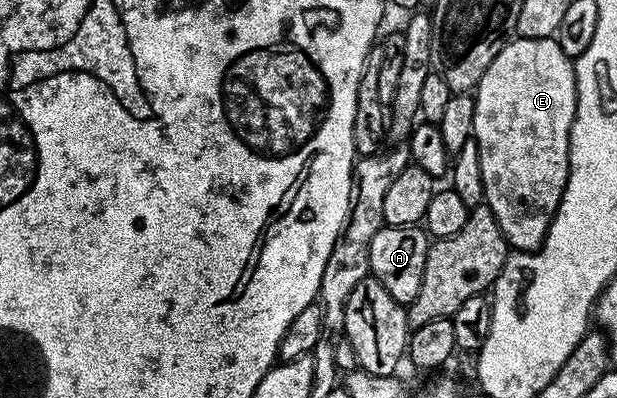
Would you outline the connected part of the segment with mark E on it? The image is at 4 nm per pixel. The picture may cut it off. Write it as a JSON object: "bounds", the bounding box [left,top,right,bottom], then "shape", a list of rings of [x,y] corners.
{"bounds":[473,38,578,251],"shape":[[[557,38],[549,39],[511,39],[510,44],[500,53],[496,53],[496,61],[488,65],[484,77],[480,77],[478,86],[473,92],[474,96],[474,133],[473,138],[480,149],[480,177],[484,177],[485,206],[492,209],[500,229],[504,233],[507,244],[514,251],[536,251],[542,246],[544,237],[548,233],[554,214],[558,212],[558,206],[562,200],[562,194],[566,188],[566,182],[570,176],[570,130],[574,124],[574,114],[578,104],[578,86],[574,76],[574,63],[566,56],[564,49],[560,49]]]}

